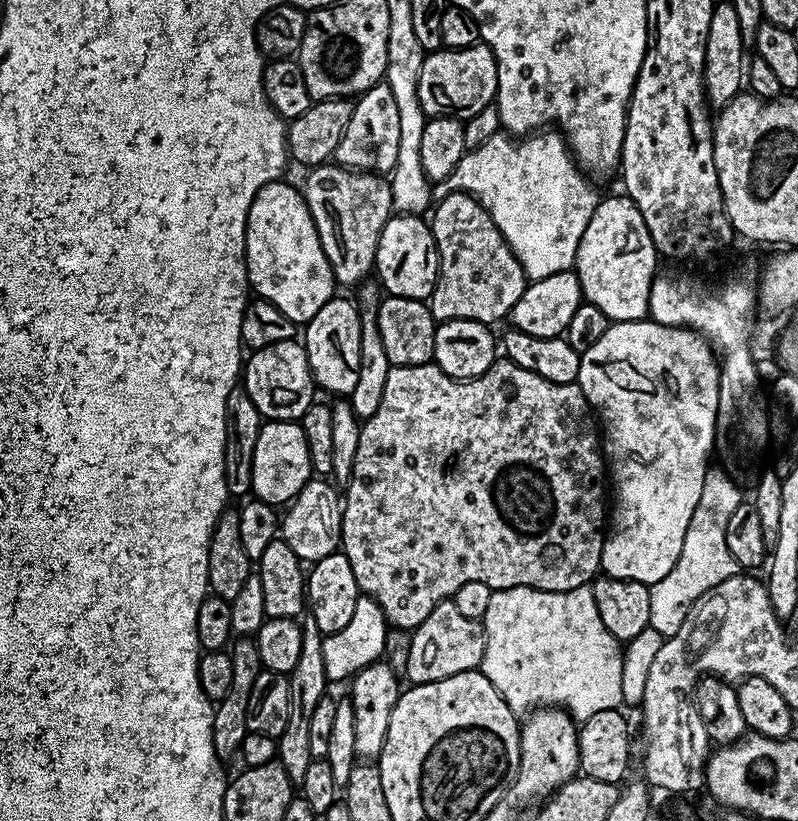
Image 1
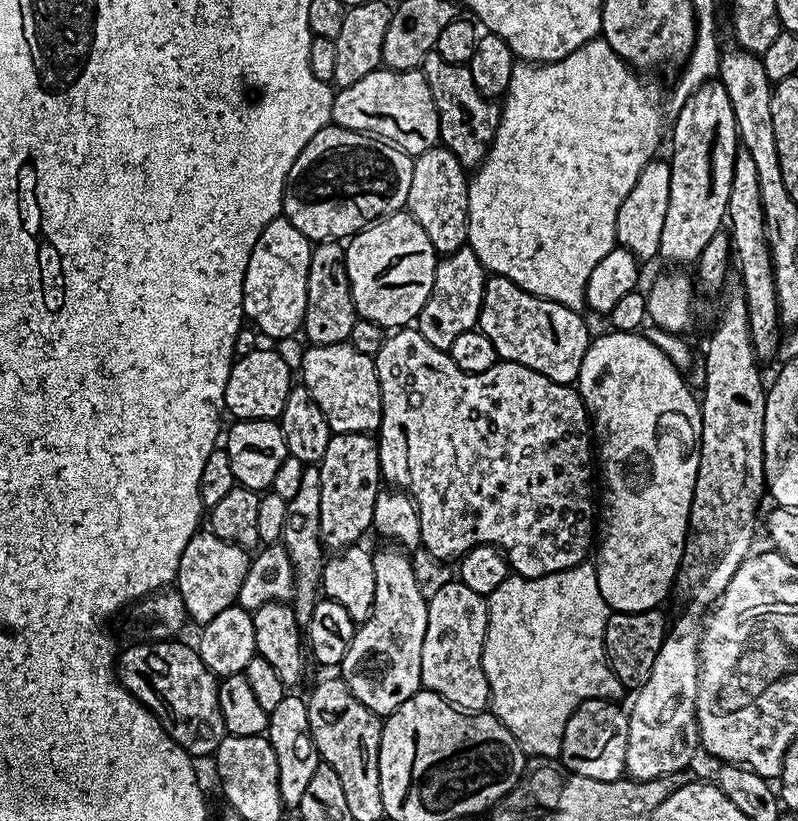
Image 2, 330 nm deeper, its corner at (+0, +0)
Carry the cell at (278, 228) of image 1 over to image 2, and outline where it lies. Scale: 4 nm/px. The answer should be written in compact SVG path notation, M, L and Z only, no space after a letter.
M278 218L258 234L250 266L244 279L244 314L247 323L261 337L284 340L301 331L306 314L306 278L310 278L310 258L313 241L302 234L289 220Z

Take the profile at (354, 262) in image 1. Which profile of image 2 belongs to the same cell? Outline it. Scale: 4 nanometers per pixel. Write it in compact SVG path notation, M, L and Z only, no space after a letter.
M325 240L317 243L312 249L310 258L310 278L306 278L306 314L302 336L308 339L309 345L314 344L343 344L351 337L357 322L356 307L350 290L350 278L346 274L343 243L335 240Z

